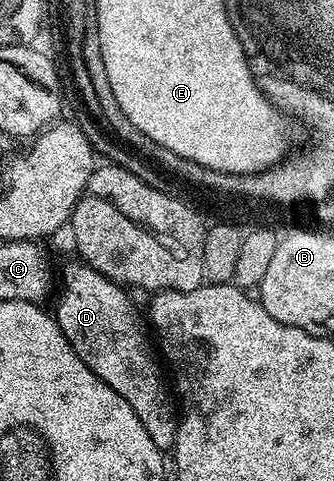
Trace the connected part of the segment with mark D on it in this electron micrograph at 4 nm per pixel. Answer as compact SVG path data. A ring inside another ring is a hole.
M74 262L63 267L63 288L59 291L59 300L53 306L61 333L65 333L67 343L73 345L77 357L89 365L92 373L110 385L118 395L125 397L125 401L129 401L129 409L137 413L153 445L160 449L174 448L180 412L168 380L166 383L159 372L160 360L153 350L144 316L143 319L139 316L138 309L127 300L128 292L120 284L97 273L97 269L88 263Z

